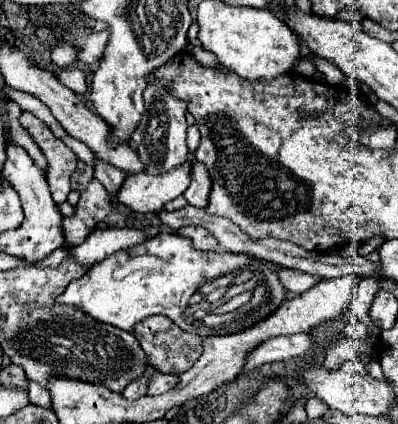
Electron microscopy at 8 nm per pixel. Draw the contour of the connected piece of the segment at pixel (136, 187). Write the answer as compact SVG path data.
M192 162L162 176L150 176L144 172L128 174L120 192L116 194L116 200L138 214L160 212L166 202L178 198L188 188L190 166Z

